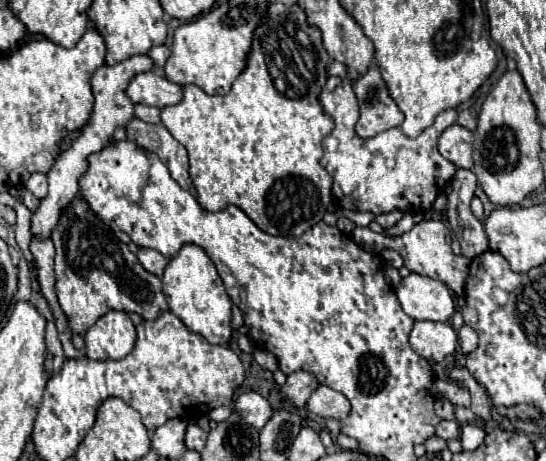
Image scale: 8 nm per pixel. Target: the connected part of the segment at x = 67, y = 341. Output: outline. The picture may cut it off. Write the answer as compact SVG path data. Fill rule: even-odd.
M31 239L31 253L35 255L35 261L37 261L37 267L39 267L39 285L41 285L41 293L45 295L45 299L49 301L49 307L55 315L55 323L57 323L57 329L59 329L59 339L63 343L63 351L65 351L65 357L73 357L73 359L79 359L81 353L73 347L71 343L71 333L67 331L67 325L65 325L65 315L57 303L57 297L53 293L53 257L55 257L55 249L53 249L53 241L51 239Z

